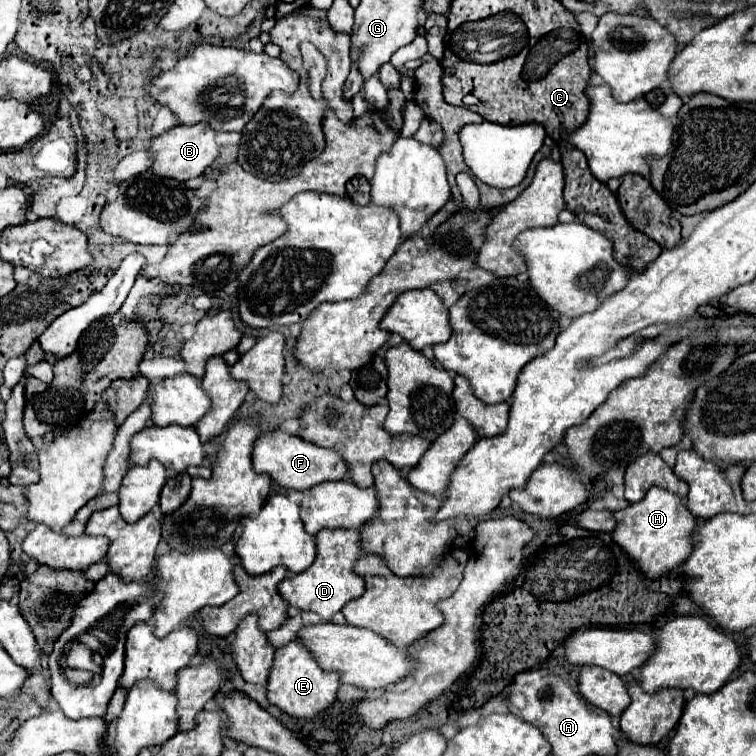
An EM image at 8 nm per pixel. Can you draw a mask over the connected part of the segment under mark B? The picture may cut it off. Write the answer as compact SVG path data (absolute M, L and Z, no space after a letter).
M193 124L193 126L175 126L161 136L153 138L149 144L149 150L155 152L151 170L161 178L173 178L179 182L187 182L191 178L197 178L213 164L213 160L219 156L219 148L215 142L215 130L209 128L209 124Z

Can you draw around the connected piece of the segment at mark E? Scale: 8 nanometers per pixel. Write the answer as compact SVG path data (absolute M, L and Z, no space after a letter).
M289 642L275 652L275 662L267 680L267 700L271 706L287 712L293 718L313 718L335 702L339 688L339 676L335 672L323 672L315 658L299 642Z

